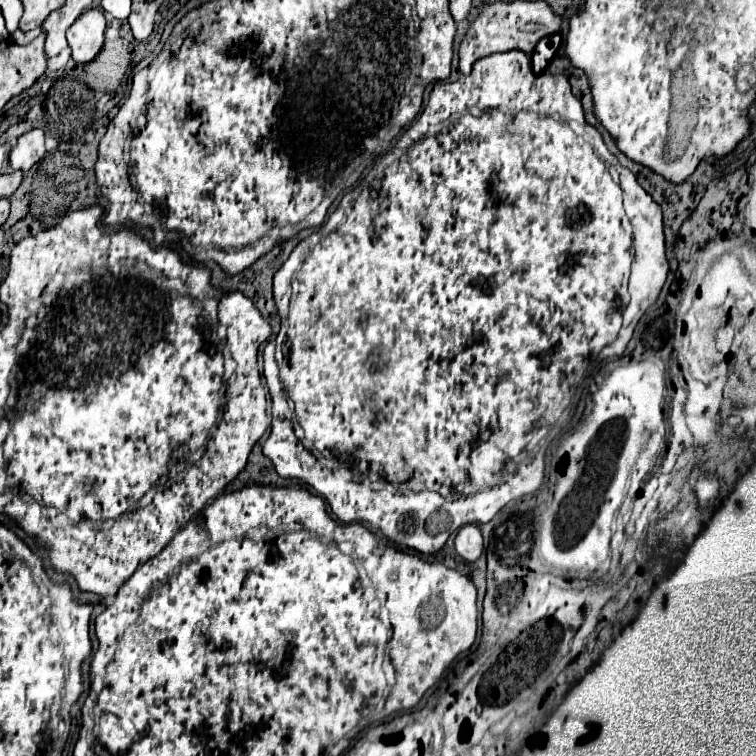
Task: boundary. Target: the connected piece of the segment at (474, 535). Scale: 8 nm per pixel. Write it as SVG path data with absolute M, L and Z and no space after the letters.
M474 524L460 528L456 536L456 552L466 562L476 562L482 556L482 550L484 550L484 540L482 540L480 528Z

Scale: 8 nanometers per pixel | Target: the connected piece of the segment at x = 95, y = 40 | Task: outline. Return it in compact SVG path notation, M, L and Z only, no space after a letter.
M90 8L68 28L68 44L72 48L72 58L76 62L90 62L104 44L104 30L106 30L106 18L102 10Z

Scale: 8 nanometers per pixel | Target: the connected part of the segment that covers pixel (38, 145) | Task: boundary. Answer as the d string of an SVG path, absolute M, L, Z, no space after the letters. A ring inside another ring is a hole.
M36 128L26 132L24 136L18 138L18 144L14 146L14 150L10 152L10 166L14 170L30 170L36 162L40 162L46 154L44 148L44 130Z

